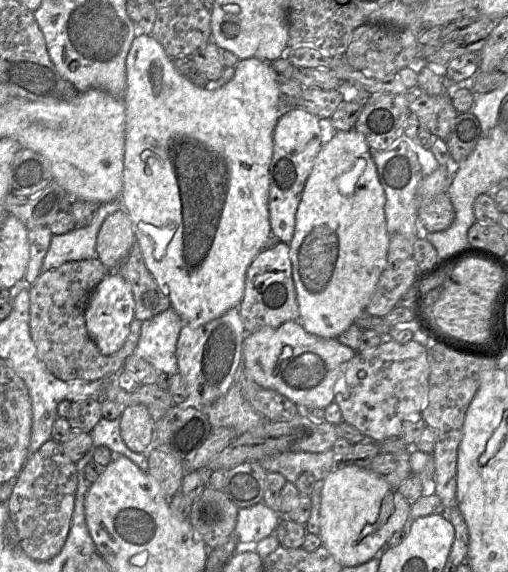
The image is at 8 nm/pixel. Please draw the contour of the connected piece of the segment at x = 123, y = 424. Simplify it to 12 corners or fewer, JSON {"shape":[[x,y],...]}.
{"shape":[[128,406],[120,435],[135,453],[153,446],[155,423],[146,406]]}

